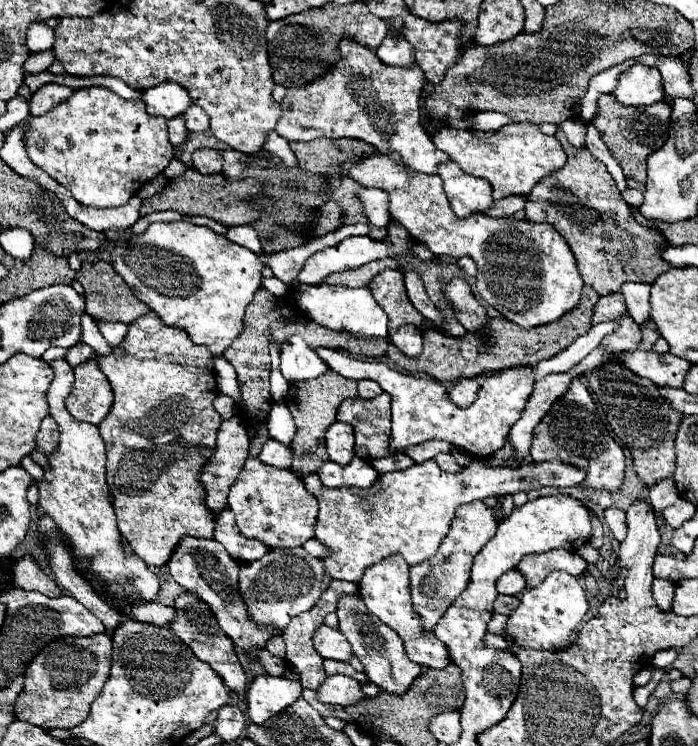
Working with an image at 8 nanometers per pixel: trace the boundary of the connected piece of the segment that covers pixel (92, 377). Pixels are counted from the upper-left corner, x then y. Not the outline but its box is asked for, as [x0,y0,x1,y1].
[66,356,112,424]

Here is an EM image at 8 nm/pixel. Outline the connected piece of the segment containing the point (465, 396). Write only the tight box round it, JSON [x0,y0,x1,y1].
[450,378,480,408]

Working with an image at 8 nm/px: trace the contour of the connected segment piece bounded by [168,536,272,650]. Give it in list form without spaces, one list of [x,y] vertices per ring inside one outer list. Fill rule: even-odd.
[[[186,536],[182,538],[182,542],[178,542],[178,546],[174,548],[170,562],[168,562],[170,574],[172,578],[186,590],[192,594],[198,594],[198,598],[202,598],[210,610],[214,610],[214,616],[220,624],[220,628],[228,634],[228,638],[242,650],[250,648],[250,646],[258,646],[264,648],[268,638],[272,636],[270,628],[258,628],[254,622],[250,622],[250,618],[246,616],[246,606],[238,594],[238,562],[234,562],[234,558],[230,558],[230,554],[226,552],[226,548],[216,542],[216,540],[206,540],[206,538],[194,538],[194,536]]]

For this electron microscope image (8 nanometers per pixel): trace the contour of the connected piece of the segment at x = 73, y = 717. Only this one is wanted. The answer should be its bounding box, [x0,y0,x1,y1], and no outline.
[16,632,112,728]

